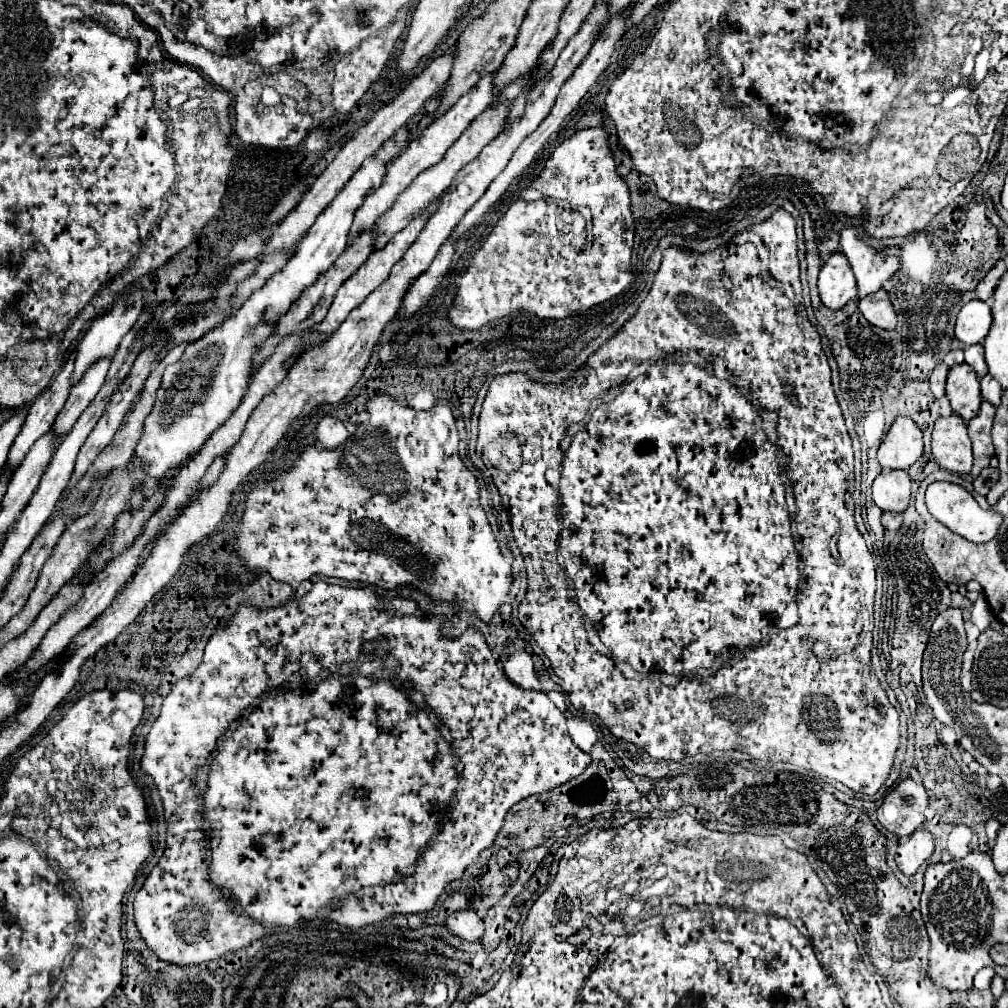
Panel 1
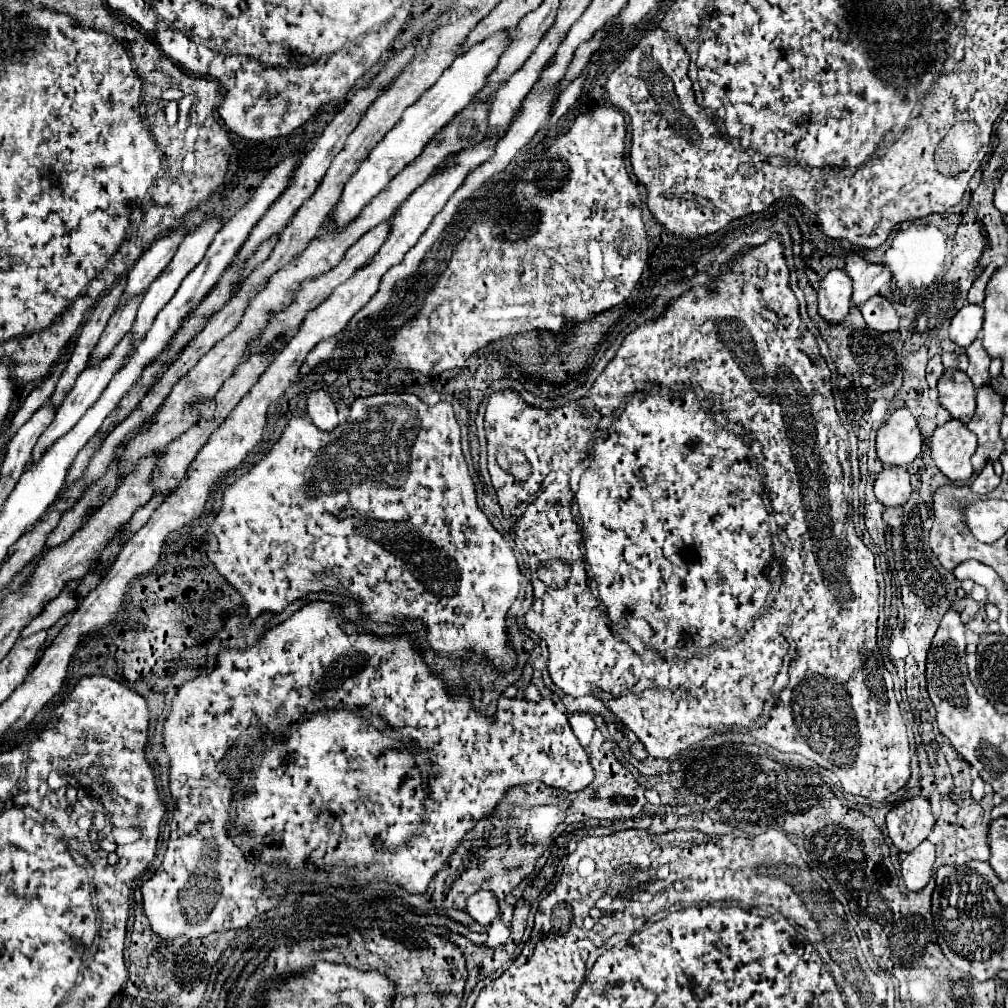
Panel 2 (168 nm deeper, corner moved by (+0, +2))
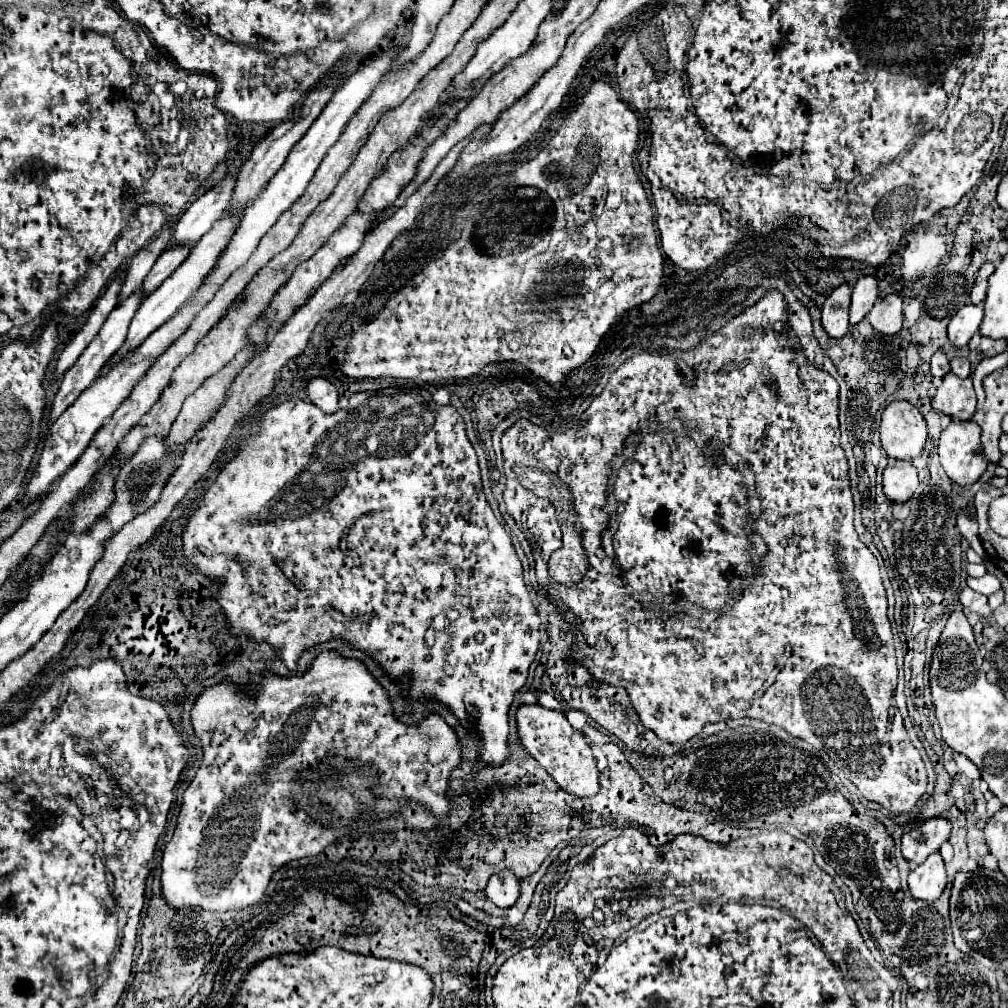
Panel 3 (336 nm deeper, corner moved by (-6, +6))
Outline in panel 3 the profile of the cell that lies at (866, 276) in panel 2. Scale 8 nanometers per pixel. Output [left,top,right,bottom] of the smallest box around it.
[849,275,877,325]

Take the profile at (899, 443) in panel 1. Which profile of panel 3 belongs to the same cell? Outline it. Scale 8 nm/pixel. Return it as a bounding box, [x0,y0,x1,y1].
[879,401,927,461]

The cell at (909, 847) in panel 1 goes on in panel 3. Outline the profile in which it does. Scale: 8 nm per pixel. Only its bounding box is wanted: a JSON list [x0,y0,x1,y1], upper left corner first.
[909,853,947,903]

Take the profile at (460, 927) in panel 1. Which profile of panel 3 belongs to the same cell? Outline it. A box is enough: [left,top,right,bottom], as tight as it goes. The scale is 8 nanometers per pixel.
[485,871,519,909]

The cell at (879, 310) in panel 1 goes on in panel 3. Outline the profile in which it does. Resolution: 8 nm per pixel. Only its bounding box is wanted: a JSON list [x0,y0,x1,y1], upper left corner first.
[869,295,903,335]

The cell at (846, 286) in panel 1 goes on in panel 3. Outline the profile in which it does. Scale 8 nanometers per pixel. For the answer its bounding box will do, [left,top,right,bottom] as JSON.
[821,285,851,339]

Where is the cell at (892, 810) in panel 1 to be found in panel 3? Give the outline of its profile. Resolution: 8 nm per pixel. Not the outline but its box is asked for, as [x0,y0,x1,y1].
[901,817,951,863]

